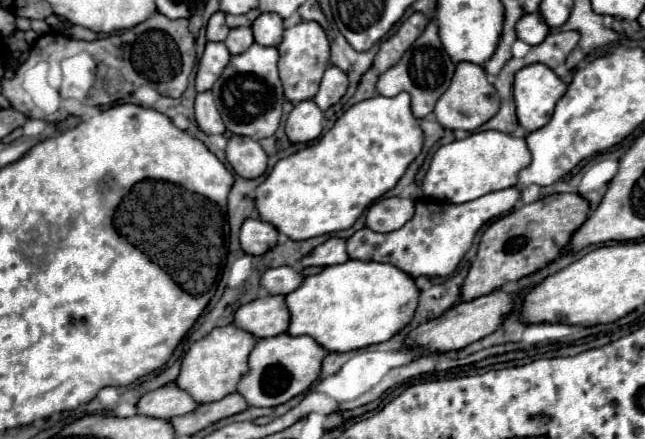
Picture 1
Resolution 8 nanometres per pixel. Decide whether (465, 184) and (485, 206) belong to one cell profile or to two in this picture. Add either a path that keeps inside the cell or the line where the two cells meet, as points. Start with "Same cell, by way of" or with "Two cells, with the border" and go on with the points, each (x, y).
Two cells, with the border (423, 198), (440, 203), (460, 204), (479, 199), (494, 191), (501, 191), (502, 189), (515, 186)

